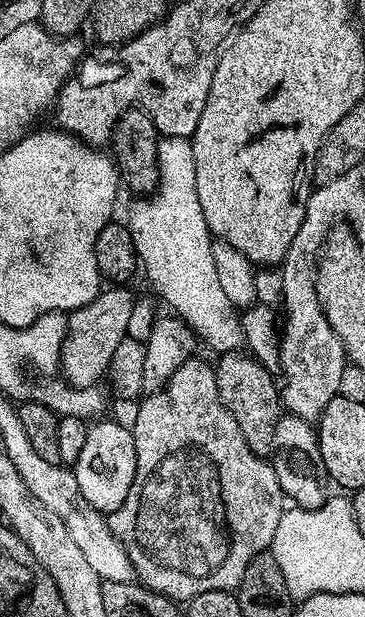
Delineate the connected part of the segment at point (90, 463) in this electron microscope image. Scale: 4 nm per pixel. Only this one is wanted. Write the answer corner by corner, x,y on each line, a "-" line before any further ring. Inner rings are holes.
99,422
88,429
85,436
85,449
75,461
73,473
81,488
81,496
93,504
93,508
103,511
104,515
113,513
129,496
133,476
137,468
137,452
130,429
119,422

